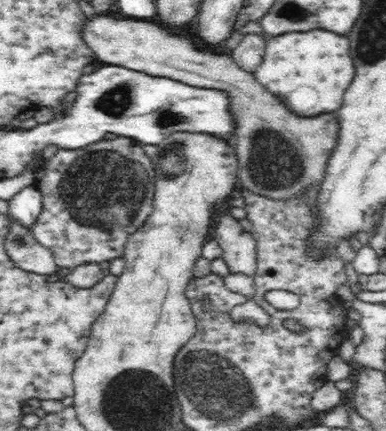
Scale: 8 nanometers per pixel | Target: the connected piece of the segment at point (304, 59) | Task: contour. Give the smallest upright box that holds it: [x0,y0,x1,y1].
[253,29,356,117]

